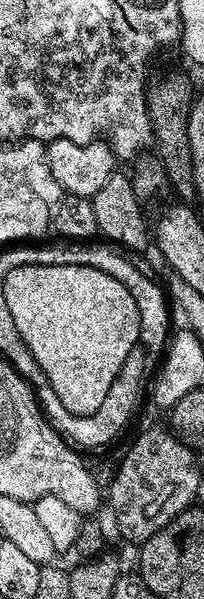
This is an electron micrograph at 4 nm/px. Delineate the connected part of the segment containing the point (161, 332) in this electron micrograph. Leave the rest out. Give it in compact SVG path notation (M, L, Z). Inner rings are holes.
M69 242L67 252L62 253L63 260L60 261L60 266L93 266L93 270L101 270L105 274L109 274L109 278L117 278L117 282L121 282L121 286L125 286L125 290L129 290L133 302L137 302L139 344L142 347L144 357L162 357L173 332L173 327L171 328L172 309L169 307L168 293L164 289L162 292L158 282L150 280L133 261L126 260L123 257L126 255L122 251L111 246L104 246L102 243L99 243L100 245L95 243ZM102 246L107 248L102 248ZM167 304L169 309L167 309Z

